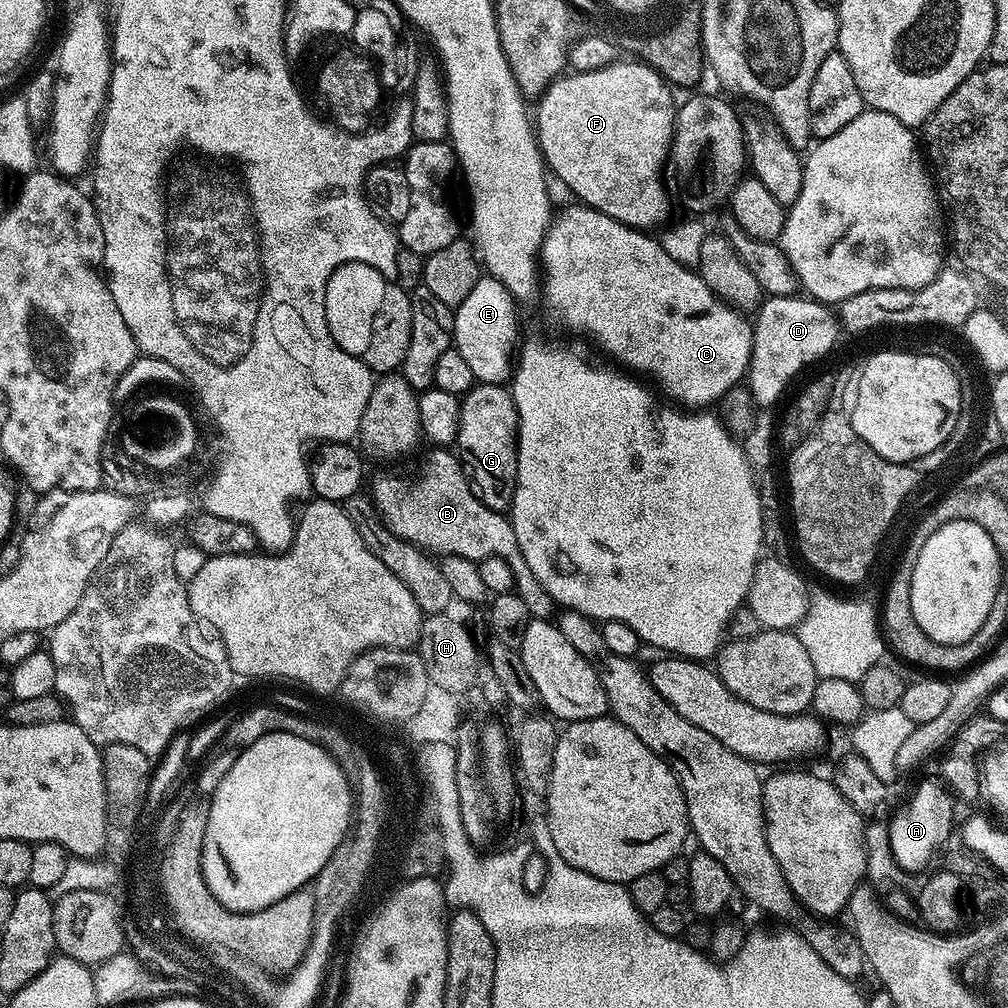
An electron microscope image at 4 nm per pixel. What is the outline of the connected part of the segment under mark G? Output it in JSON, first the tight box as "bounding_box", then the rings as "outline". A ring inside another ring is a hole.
{"bounding_box":[454,384,518,513],"outline":[[[473,384],[460,400],[460,421],[454,448],[476,497],[495,512],[507,513],[512,507],[518,470],[517,435],[518,414],[511,391],[502,384]]]}

